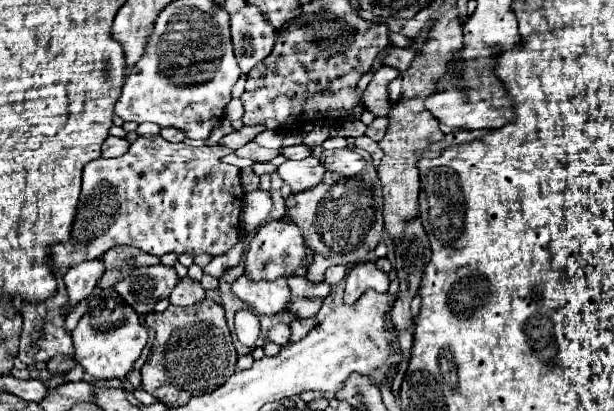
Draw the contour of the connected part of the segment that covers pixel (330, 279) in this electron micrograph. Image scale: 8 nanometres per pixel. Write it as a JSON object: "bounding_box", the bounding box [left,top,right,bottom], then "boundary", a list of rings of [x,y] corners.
{"bounding_box":[324,266,346,286],"boundary":[[[332,266],[332,268],[328,268],[328,270],[324,272],[324,280],[326,280],[328,284],[336,286],[336,284],[344,278],[344,274],[346,274],[346,270],[342,270],[340,266]]]}

